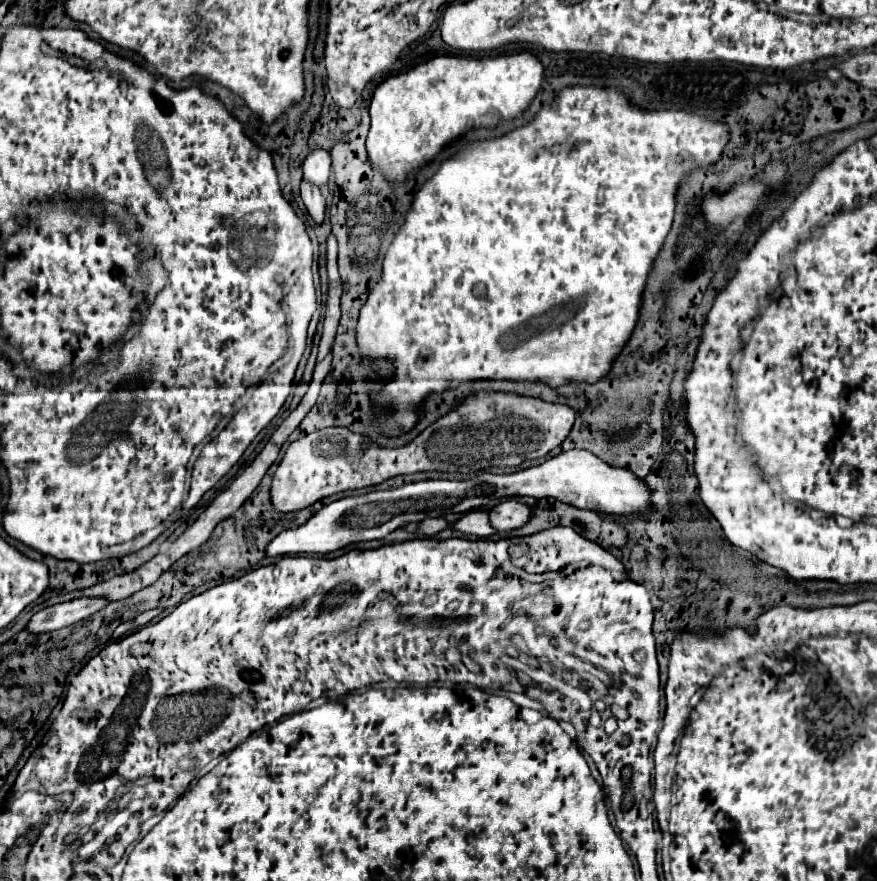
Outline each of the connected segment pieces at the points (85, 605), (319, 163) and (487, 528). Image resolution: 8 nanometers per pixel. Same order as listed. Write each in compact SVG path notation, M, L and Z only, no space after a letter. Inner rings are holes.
M98 596L98 598L76 598L70 602L56 604L56 606L50 606L50 608L36 612L32 616L32 620L28 622L28 630L34 634L60 630L64 626L76 624L76 622L92 616L94 612L102 610L106 604L108 604L108 600L102 600L102 596Z
M326 150L310 152L302 164L302 170L304 170L304 180L308 180L318 188L324 188L330 178L330 154Z
M470 510L464 512L456 522L450 524L452 530L462 532L462 534L474 534L474 536L492 536L496 530L488 524L488 516L486 512L480 510Z

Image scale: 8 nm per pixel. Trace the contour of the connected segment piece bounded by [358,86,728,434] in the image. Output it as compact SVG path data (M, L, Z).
M572 86L572 88L564 88L554 100L552 104L546 104L532 122L524 124L522 128L510 132L508 136L502 136L502 138L496 138L496 140L482 140L482 142L476 142L476 144L470 144L466 146L460 154L456 154L454 158L446 160L438 172L416 192L414 196L414 202L412 202L412 208L406 216L406 222L402 226L402 230L396 234L390 250L386 252L386 258L384 258L384 270L382 270L382 278L380 282L376 284L376 288L372 290L372 294L368 296L366 304L362 306L360 310L360 320L358 320L358 344L360 344L360 354L362 358L376 358L376 356L384 356L384 358L390 358L394 360L394 379L389 377L389 374L370 374L370 380L384 380L386 386L382 390L370 390L368 394L374 392L376 394L370 394L370 397L375 397L376 404L380 404L382 408L386 408L388 404L394 406L394 416L390 418L390 422L386 424L386 434L398 434L400 430L410 430L418 418L416 414L416 408L418 404L432 392L442 392L446 388L454 388L458 386L458 382L462 380L474 380L474 378L512 378L512 380L542 380L546 382L548 386L556 388L564 382L596 382L600 378L604 378L610 370L610 362L618 356L618 352L622 350L622 346L626 344L626 340L630 338L634 326L636 326L636 320L638 320L638 308L640 308L640 294L644 290L644 284L646 284L646 274L652 266L652 260L654 256L658 254L670 226L672 226L672 220L674 220L674 194L676 194L676 186L680 184L680 180L684 178L686 172L690 172L692 168L696 166L702 166L702 164L712 164L714 160L718 160L724 144L728 140L728 128L726 124L722 122L716 122L716 120L708 120L708 118L702 118L702 116L696 116L696 114L688 114L688 112L682 112L682 110L664 110L664 112L646 112L646 110L640 110L636 106L630 106L626 96L622 96L620 92L614 92L614 90L604 90L604 88L596 88L596 86Z

